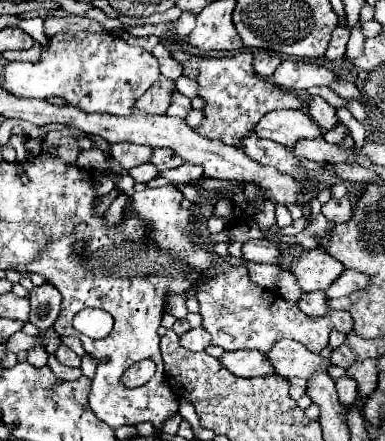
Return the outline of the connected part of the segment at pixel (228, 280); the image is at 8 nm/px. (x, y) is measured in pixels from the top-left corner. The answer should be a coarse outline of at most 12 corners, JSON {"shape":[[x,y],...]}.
{"shape":[[245,266],[197,288],[201,326],[223,350],[289,338],[319,354],[345,310],[317,318],[253,284]]}

